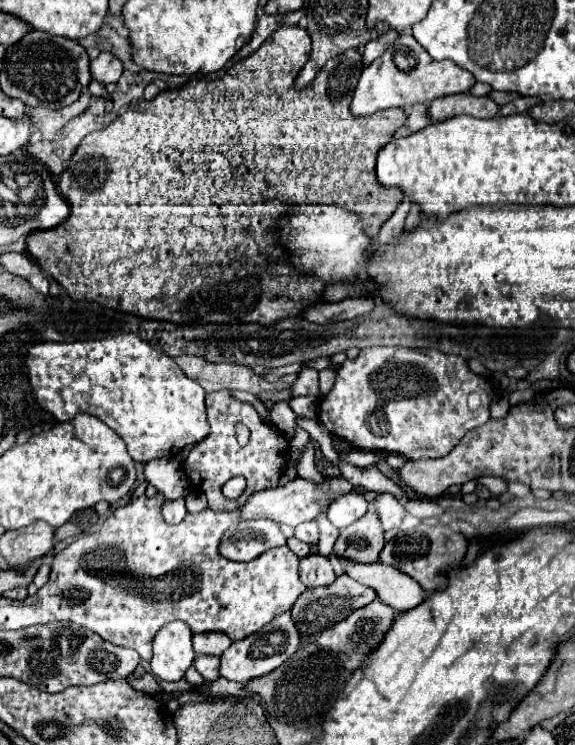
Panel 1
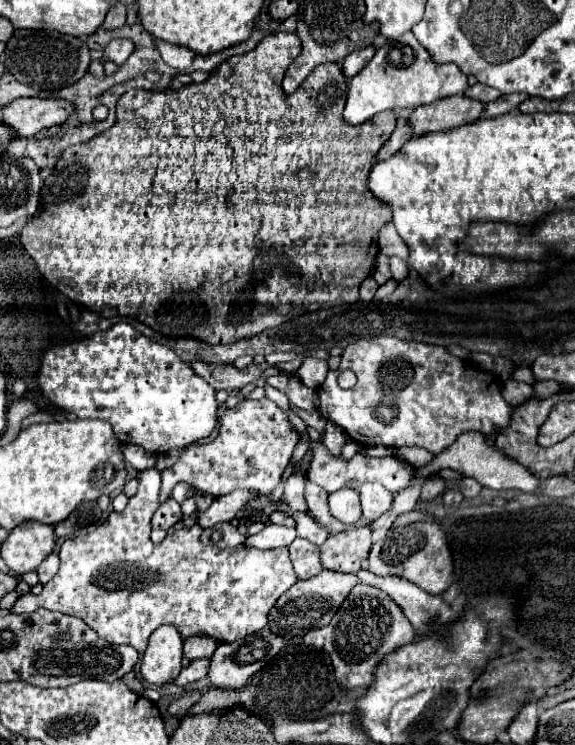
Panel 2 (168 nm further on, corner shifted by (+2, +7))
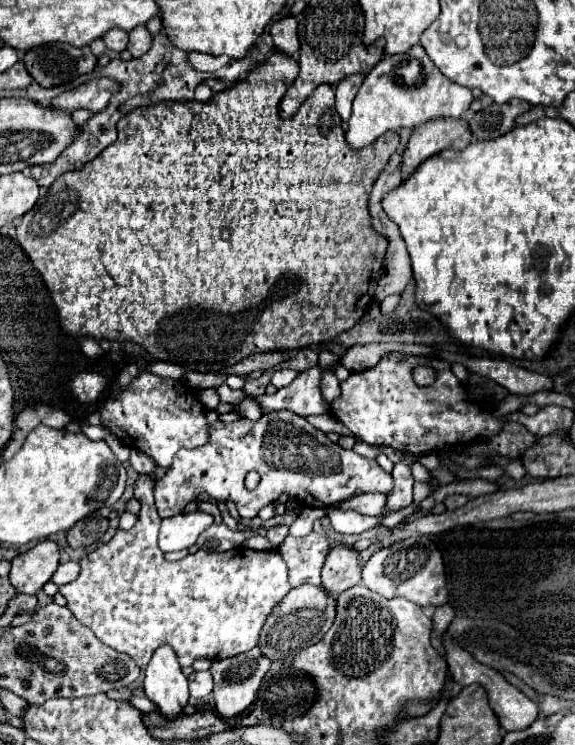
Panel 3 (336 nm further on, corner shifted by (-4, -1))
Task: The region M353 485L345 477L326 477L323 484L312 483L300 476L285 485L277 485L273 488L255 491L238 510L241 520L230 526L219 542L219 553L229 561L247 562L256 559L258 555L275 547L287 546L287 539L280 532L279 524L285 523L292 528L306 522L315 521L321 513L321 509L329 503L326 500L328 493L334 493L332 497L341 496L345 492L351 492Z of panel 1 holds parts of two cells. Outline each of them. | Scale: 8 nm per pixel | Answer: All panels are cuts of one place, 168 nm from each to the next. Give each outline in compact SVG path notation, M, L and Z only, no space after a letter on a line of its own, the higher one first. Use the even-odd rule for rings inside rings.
M298 476L294 480L288 481L285 485L279 484L273 488L255 491L238 510L241 520L244 521L271 519L275 523L285 523L285 525L295 528L306 522L315 521L316 517L321 513L321 509L329 503L329 499L326 500L328 493L334 493L332 497L337 497L345 492L351 492L353 489L353 485L343 476L326 477L323 480L323 484L319 485Z
M271 519L239 520L223 535L219 553L229 561L247 562L275 547L287 546L279 523Z

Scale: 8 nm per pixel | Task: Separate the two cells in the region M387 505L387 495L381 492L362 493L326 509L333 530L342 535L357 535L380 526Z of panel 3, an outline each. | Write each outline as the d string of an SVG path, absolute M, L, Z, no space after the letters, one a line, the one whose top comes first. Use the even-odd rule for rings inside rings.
M381 492L362 493L353 498L335 504L341 511L354 511L367 516L384 514L387 505L387 495Z
M336 507L327 508L326 515L330 518L333 530L342 535L357 535L380 526L382 522L382 515L367 516L354 511L341 511Z

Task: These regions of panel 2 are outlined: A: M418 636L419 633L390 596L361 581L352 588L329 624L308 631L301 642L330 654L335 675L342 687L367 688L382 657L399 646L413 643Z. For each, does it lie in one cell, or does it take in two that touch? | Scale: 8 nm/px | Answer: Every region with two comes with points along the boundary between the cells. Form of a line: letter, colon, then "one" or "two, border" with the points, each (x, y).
A: one

